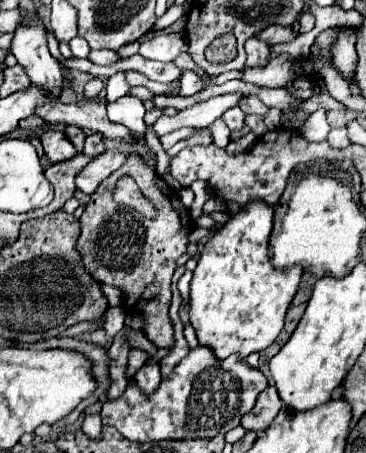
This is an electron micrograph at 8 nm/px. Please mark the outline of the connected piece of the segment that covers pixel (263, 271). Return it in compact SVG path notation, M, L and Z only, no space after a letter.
M246 204L238 216L232 216L224 228L212 234L200 254L194 278L190 282L190 324L196 330L198 342L202 346L208 346L218 360L224 360L230 354L238 354L244 360L252 352L268 348L282 332L286 310L290 308L290 302L298 292L302 268L294 266L278 270L270 264L268 236L272 232L272 216L274 208L270 208L268 204Z

